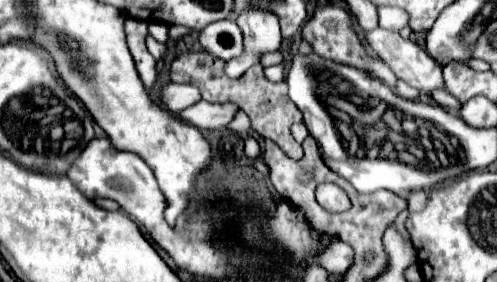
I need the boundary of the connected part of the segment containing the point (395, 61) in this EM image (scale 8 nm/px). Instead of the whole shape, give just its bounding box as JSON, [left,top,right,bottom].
[366,28,442,96]

